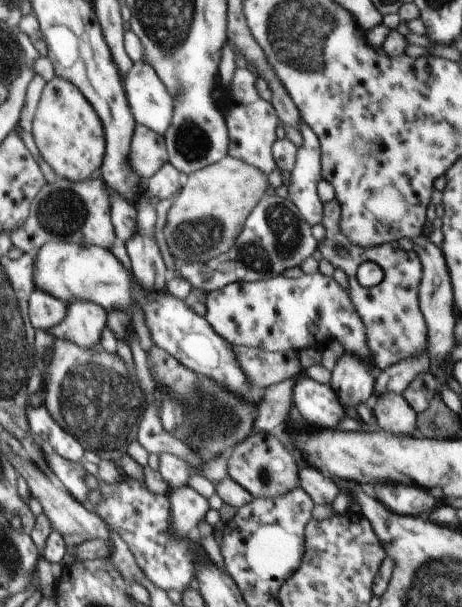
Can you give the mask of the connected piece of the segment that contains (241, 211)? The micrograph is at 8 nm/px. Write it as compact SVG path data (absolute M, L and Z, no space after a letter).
M227 156L212 165L206 166L188 176L187 184L182 186L179 194L174 198L172 207L167 214L167 224L164 234L169 250L177 262L207 262L213 257L227 252L241 234L245 219L266 196L269 188L268 174L256 169L244 160Z

